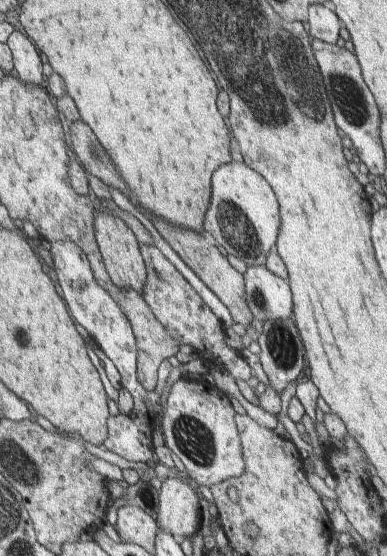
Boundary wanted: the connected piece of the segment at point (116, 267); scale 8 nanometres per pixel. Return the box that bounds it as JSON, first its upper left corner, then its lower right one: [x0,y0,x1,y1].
[95,203,146,294]

